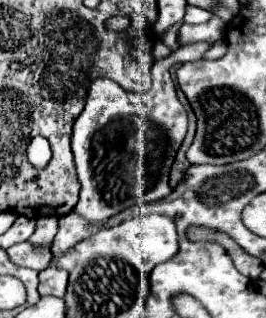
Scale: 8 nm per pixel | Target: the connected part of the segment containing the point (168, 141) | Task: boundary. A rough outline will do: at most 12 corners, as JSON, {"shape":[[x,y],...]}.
{"shape":[[172,63],[148,93],[92,81],[74,123],[74,213],[172,193],[188,115]]}

